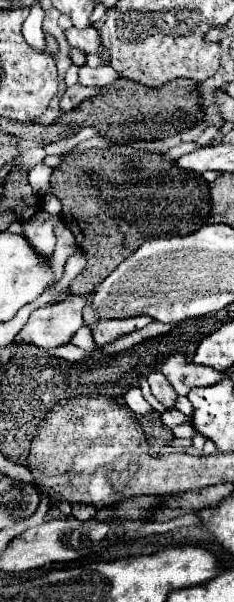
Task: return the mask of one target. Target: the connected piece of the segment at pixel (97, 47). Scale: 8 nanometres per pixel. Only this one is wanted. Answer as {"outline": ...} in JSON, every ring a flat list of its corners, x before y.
{"outline":[[71,27,71,31,65,31,65,35,67,35,67,41,71,43,71,47,77,47,87,55,95,53,101,57,103,63,109,63,109,49,101,43,101,39,93,27,77,29,77,31,75,31,75,27]]}

